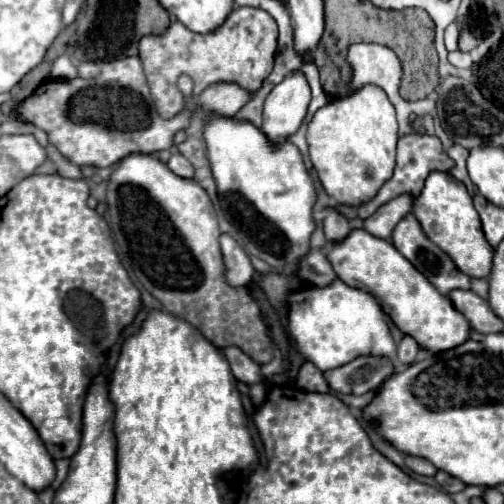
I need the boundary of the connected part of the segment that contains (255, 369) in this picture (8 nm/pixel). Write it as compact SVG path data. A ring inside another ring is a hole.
M224 347L222 353L224 353L224 357L230 363L232 375L236 379L240 379L242 383L256 383L256 381L262 379L260 377L260 365L254 363L242 349L238 349L238 347Z

